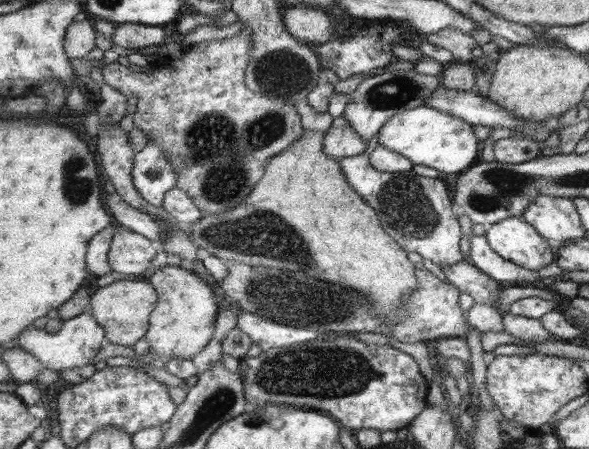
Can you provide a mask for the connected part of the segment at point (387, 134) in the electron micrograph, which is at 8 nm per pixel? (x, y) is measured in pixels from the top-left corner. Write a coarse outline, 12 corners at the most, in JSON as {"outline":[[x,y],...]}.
{"outline":[[426,105],[394,115],[378,143],[441,175],[470,169],[470,122]]}

